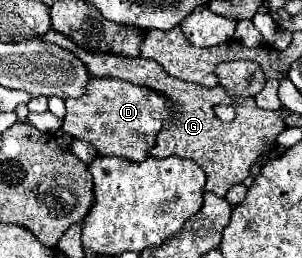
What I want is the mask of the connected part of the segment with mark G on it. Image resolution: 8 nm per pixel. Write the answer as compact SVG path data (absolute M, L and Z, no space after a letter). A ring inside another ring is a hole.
M49 29L45 35L39 35L43 41L51 41L61 45L63 49L73 51L89 69L91 75L95 77L111 77L111 79L121 79L129 81L133 85L143 85L159 95L163 95L171 103L171 119L167 119L157 135L157 147L151 149L151 155L155 157L169 157L169 155L179 155L179 157L191 157L193 161L199 163L199 167L207 175L205 191L211 191L219 197L225 197L227 191L243 183L249 167L259 159L261 153L271 151L275 147L275 137L285 129L283 123L283 111L265 111L259 109L255 99L243 99L239 103L231 101L229 95L225 95L223 87L201 87L197 83L187 83L183 79L171 77L159 67L157 61L153 59L143 59L143 57L125 57L125 55L113 55L113 53L91 53L83 51L79 45L75 45L67 35ZM217 105L233 105L237 111L235 119L231 123L225 123L217 119L215 107Z

